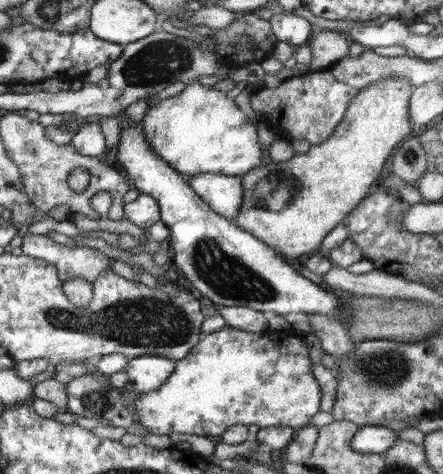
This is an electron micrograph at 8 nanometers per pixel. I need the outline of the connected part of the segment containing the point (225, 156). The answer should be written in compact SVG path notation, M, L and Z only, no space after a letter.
M198 80L188 83L178 96L150 106L144 113L141 127L154 154L185 178L202 173L243 178L267 159L258 144L254 121L248 122L246 114L228 100L226 93L202 86Z

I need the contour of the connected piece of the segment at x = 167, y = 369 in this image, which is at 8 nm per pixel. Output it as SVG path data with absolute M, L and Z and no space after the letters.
M144 355L129 359L125 368L129 382L121 389L134 391L136 394L156 390L164 385L176 368L176 360L162 358L160 355Z

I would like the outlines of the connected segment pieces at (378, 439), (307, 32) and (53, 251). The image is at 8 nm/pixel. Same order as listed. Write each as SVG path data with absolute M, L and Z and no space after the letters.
M384 426L360 427L352 438L350 446L362 454L382 454L383 451L392 448L399 436L394 430Z
M293 12L274 14L268 22L276 38L289 43L294 49L300 45L308 44L316 30L308 20L296 16Z
M23 232L21 248L24 254L39 258L57 267L62 282L69 278L83 278L94 282L111 268L113 259L100 249L73 247L56 243L49 236L35 236Z

